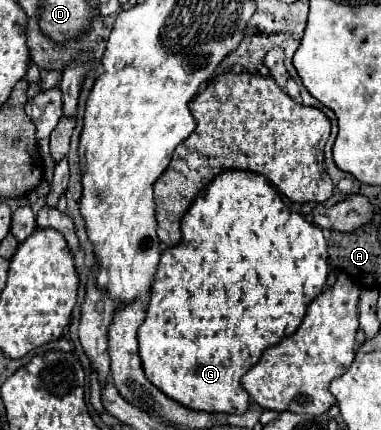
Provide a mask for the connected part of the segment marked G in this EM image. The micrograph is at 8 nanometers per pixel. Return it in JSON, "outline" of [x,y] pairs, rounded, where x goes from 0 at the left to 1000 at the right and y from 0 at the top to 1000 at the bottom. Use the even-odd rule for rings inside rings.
{"outline":[[[593,395],[593,400],[572,405],[556,419],[556,428],[546,428],[514,456],[509,474],[488,493],[488,502],[478,512],[478,563],[451,577],[436,577],[420,595],[415,623],[404,633],[399,670],[394,670],[394,702],[388,702],[388,721],[383,721],[383,744],[362,763],[367,837],[373,837],[373,856],[383,865],[383,879],[409,902],[420,902],[441,926],[467,930],[478,944],[488,944],[499,953],[530,953],[530,958],[551,958],[551,963],[567,963],[567,958],[635,963],[635,958],[646,958],[656,944],[656,921],[635,902],[630,879],[682,837],[682,828],[698,809],[735,800],[740,786],[777,772],[777,763],[787,758],[787,749],[803,730],[808,707],[850,674],[850,660],[856,660],[866,635],[850,544],[835,526],[803,516],[793,502],[735,502],[735,493],[745,484],[751,484],[745,456],[730,447],[730,437],[719,437],[698,419],[698,409],[667,405],[667,400],[640,400],[640,395]]]}

